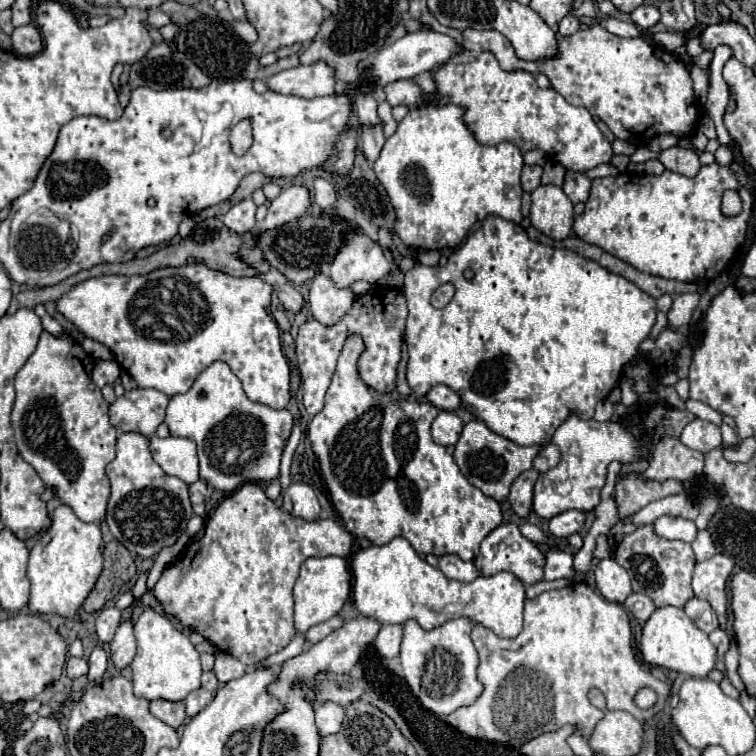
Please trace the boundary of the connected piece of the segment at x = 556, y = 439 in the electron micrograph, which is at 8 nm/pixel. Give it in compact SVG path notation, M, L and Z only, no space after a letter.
M576 414L568 416L564 424L554 432L552 444L562 452L562 460L556 468L540 474L534 486L532 510L540 518L554 518L566 510L594 510L600 504L600 490L606 482L606 468L612 460L634 462L640 458L640 440L636 440L620 422L596 422L580 420Z

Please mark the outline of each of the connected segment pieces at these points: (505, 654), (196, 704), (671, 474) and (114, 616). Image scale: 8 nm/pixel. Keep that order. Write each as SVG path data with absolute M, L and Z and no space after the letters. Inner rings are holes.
M568 584L562 590L550 590L542 592L534 600L526 600L524 606L524 628L516 638L496 638L496 634L480 624L474 624L472 628L472 642L480 656L478 666L478 678L484 684L482 696L472 704L458 708L454 714L450 714L446 720L456 730L470 738L482 738L482 740L494 740L502 744L510 744L514 748L520 748L524 742L544 734L558 730L566 724L572 724L574 728L582 730L584 738L590 738L594 726L602 720L604 712L594 708L588 702L588 690L598 688L606 696L608 710L626 710L632 716L636 716L640 722L650 720L656 716L668 696L670 696L670 682L660 682L650 672L644 670L644 666L636 660L636 654L632 650L632 628L630 618L626 610L616 604L604 600L598 592L594 592L588 584ZM642 688L652 688L658 694L658 700L652 708L642 710L634 704L634 696Z
M204 688L194 690L194 692L184 700L184 704L186 704L186 714L188 714L190 718L196 716L196 714L202 712L212 700L214 700L214 692L208 692L208 690L204 690Z
M664 436L664 440L656 442L652 462L642 476L646 480L694 480L702 474L704 454L686 448L678 438Z
M104 608L96 618L96 634L100 636L100 642L106 644L112 640L116 628L120 624L120 610L116 608Z

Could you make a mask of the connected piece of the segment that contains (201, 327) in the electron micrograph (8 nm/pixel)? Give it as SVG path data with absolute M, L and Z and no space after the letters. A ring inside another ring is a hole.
M190 262L178 268L160 268L146 276L90 278L66 292L56 306L58 312L78 326L84 336L106 344L112 350L114 360L124 364L124 370L140 388L154 388L166 396L184 394L204 368L216 360L224 360L242 380L250 400L268 404L272 408L286 408L290 400L290 368L282 354L278 324L268 314L272 292L272 284L262 278L234 278L220 270L212 270L206 264ZM136 294L152 296L154 304L148 308L136 308Z

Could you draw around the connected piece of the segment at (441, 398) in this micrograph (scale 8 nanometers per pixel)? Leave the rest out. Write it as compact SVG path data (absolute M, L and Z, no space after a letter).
M434 386L430 392L428 392L428 396L426 396L436 408L440 408L440 410L448 410L448 412L452 412L452 410L458 410L460 408L460 396L454 392L454 390L450 390L448 386Z

